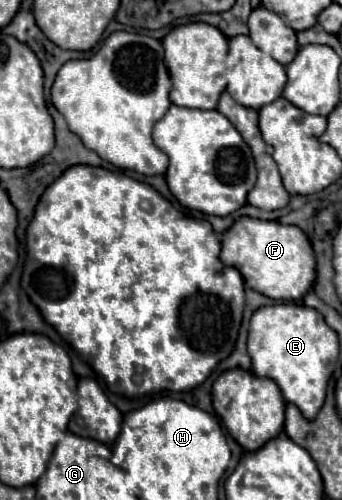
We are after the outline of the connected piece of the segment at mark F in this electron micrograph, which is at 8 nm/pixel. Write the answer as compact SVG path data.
M241 217L235 221L235 225L225 231L221 235L221 255L219 259L227 265L227 267L235 267L243 279L245 285L269 299L281 299L281 301L295 301L301 303L305 293L311 291L315 277L317 277L317 261L315 261L315 253L313 247L307 239L307 235L295 227L295 225L281 225L277 221L261 221L261 219L251 219L251 217Z

